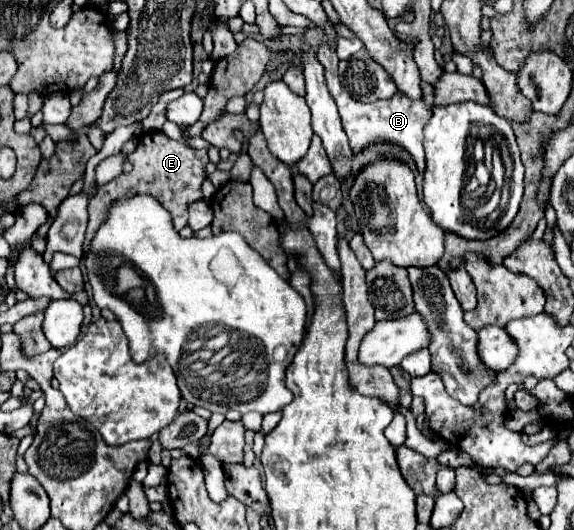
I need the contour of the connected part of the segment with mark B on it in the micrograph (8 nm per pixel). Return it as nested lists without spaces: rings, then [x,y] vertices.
[[[322,41],[320,47],[318,47],[318,61],[324,67],[326,87],[328,87],[328,93],[334,97],[334,101],[338,105],[342,127],[344,127],[344,131],[348,135],[352,153],[360,153],[372,143],[394,143],[394,145],[400,145],[404,151],[408,151],[412,155],[418,171],[422,173],[424,167],[426,167],[424,149],[422,149],[422,129],[424,129],[426,121],[430,119],[430,109],[422,101],[412,101],[402,91],[398,91],[392,99],[378,101],[378,103],[356,101],[340,85],[340,79],[338,79],[338,55],[336,55],[336,49],[332,45],[328,45],[326,41]]]

